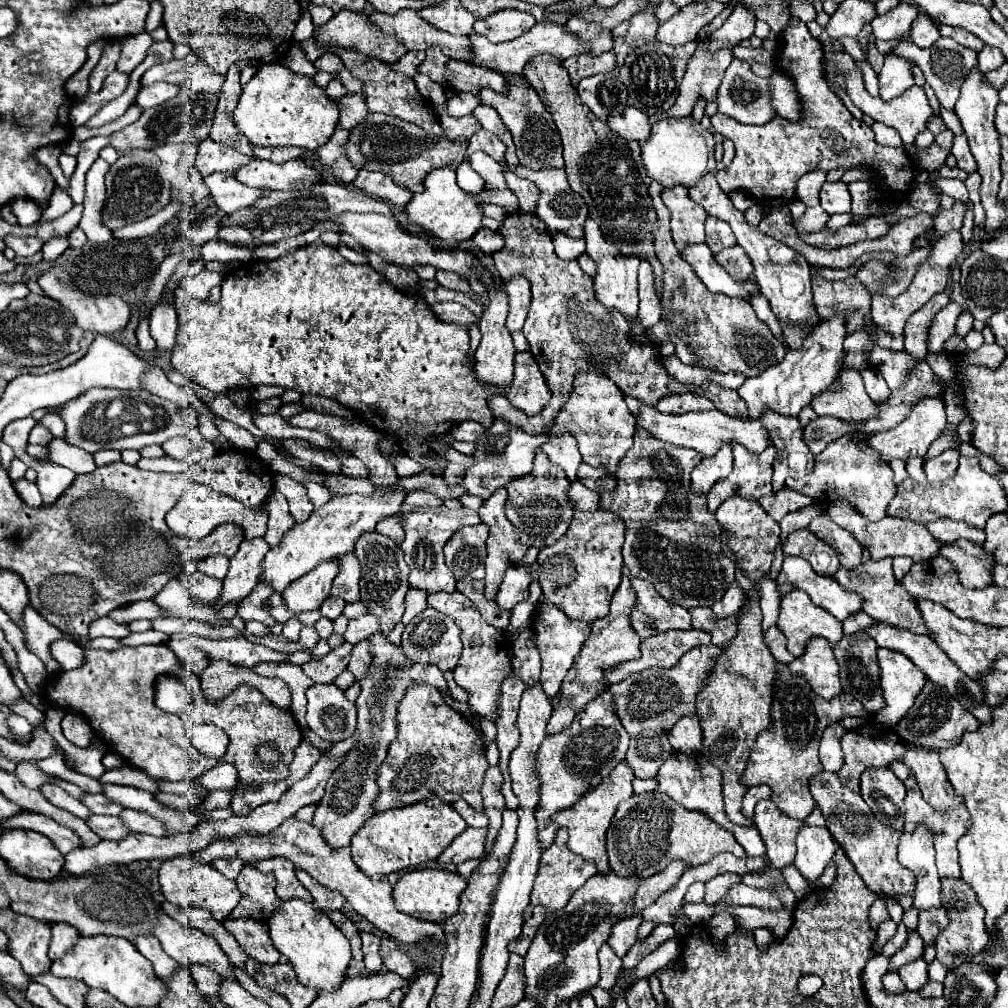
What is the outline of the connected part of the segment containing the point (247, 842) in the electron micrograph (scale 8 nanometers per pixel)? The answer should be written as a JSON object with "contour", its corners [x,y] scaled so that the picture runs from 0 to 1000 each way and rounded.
{"contour":[[[295,811],[283,813],[267,828],[233,828],[227,832],[215,832],[215,834],[211,834],[211,838],[207,838],[201,844],[195,844],[191,848],[191,852],[201,854],[201,856],[209,856],[213,852],[239,852],[241,856],[249,856],[249,854],[257,854],[257,852],[269,852],[269,850],[283,850],[293,860],[299,860],[301,864],[305,864],[318,878],[322,878],[330,884],[336,884],[356,908],[360,908],[374,922],[378,922],[380,926],[384,926],[386,930],[390,930],[394,934],[412,936],[412,934],[422,932],[422,930],[428,930],[432,934],[439,934],[441,926],[439,926],[438,918],[412,912],[410,908],[404,908],[404,906],[392,902],[392,896],[388,890],[388,884],[390,884],[388,876],[370,874],[362,866],[358,866],[358,862],[354,862],[354,858],[348,850],[348,840],[330,842],[320,832],[318,822],[311,820],[309,816],[297,814]]]}

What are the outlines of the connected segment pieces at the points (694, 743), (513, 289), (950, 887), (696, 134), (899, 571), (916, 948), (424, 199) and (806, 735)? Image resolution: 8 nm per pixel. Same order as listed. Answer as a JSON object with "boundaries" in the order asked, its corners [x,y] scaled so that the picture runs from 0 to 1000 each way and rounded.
{"boundaries":[[[[682,709],[676,711],[668,723],[664,725],[664,737],[668,739],[670,745],[676,747],[689,747],[695,743],[695,721],[691,709]]],[[[511,273],[505,279],[499,279],[499,289],[505,295],[505,314],[503,314],[503,326],[517,328],[519,318],[525,309],[527,301],[527,285],[525,279],[519,273]]],[[[934,872],[936,876],[936,900],[939,900],[941,906],[941,920],[938,924],[934,924],[934,928],[930,930],[930,953],[938,959],[938,961],[945,961],[947,953],[951,949],[955,949],[955,957],[961,957],[961,951],[957,949],[967,949],[969,945],[975,943],[975,939],[981,936],[981,926],[975,918],[975,910],[977,910],[977,902],[969,896],[969,890],[965,888],[963,880],[955,874],[947,874],[947,872]]],[[[686,116],[658,118],[648,124],[644,138],[636,142],[636,158],[642,168],[642,174],[654,180],[658,186],[668,184],[688,186],[688,182],[691,182],[697,174],[709,168],[707,144],[709,144],[707,134],[693,122],[689,122]]],[[[886,553],[886,568],[888,568],[888,574],[892,576],[898,568],[902,568],[906,557],[902,553]]],[[[902,926],[900,938],[884,949],[882,961],[892,961],[892,959],[896,959],[896,957],[900,957],[900,955],[906,955],[908,951],[914,951],[914,949],[916,949],[916,943],[918,943],[916,932],[914,932],[910,926]]],[[[432,168],[428,170],[420,180],[420,189],[412,191],[408,199],[402,205],[404,215],[408,221],[418,225],[426,237],[434,241],[443,241],[445,245],[455,243],[463,237],[467,237],[477,227],[477,209],[473,207],[473,201],[453,184],[451,170],[449,168]]],[[[773,658],[773,674],[769,676],[769,693],[765,701],[765,709],[769,719],[763,725],[757,725],[745,743],[743,757],[735,769],[737,781],[763,779],[765,795],[783,811],[799,813],[807,801],[809,793],[803,787],[803,781],[795,781],[795,777],[803,777],[803,773],[816,765],[811,743],[814,729],[820,719],[832,717],[838,711],[860,711],[858,701],[840,689],[840,695],[818,695],[801,682],[801,678],[783,666],[781,660]]]]}

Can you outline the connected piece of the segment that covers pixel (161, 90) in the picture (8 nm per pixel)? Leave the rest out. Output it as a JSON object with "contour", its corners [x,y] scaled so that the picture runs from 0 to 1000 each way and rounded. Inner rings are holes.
{"contour":[[[152,82],[152,86],[144,86],[144,90],[138,90],[136,102],[142,108],[150,108],[150,106],[156,106],[156,104],[172,98],[176,92],[178,92],[176,84],[170,84],[170,82]]]}

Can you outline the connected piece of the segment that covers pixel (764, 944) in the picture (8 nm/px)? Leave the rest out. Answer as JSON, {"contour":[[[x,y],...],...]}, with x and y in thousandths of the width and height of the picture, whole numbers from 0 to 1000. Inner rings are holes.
{"contour":[[[753,921],[748,925],[749,935],[753,941],[760,941],[765,936],[767,936],[768,931],[759,921]]]}

